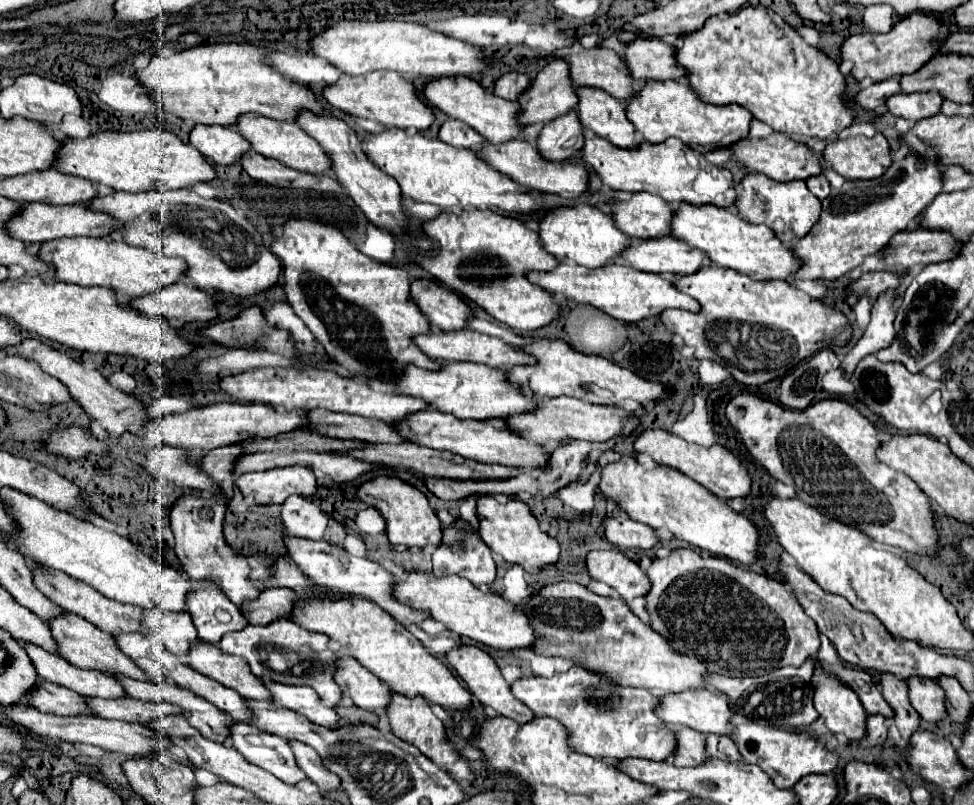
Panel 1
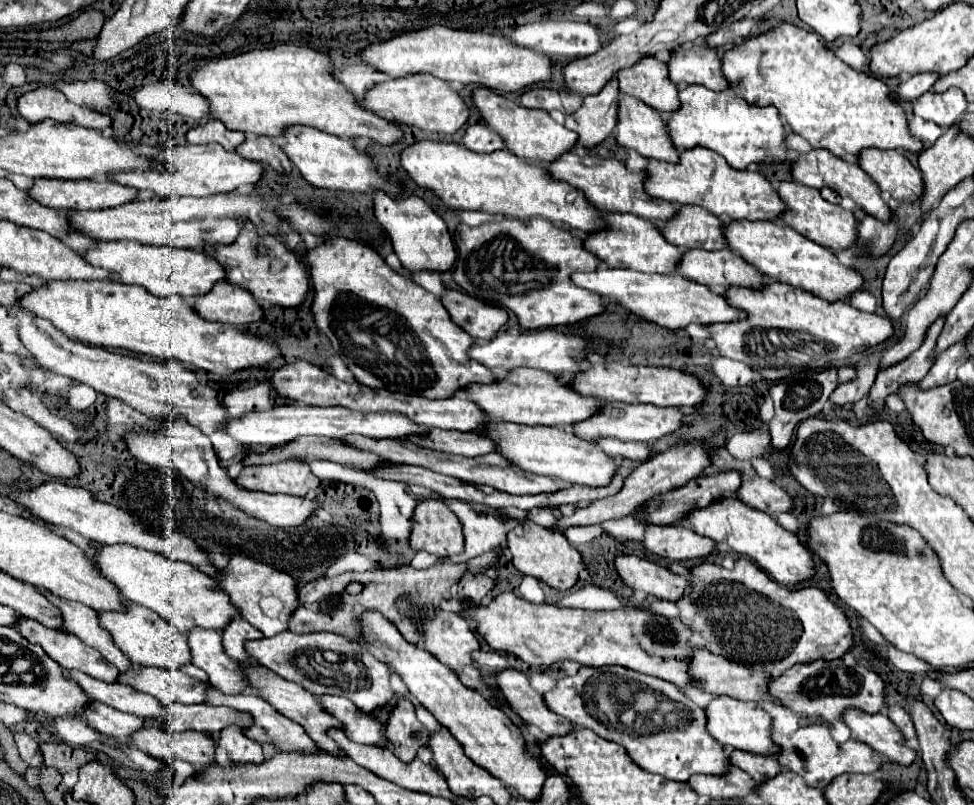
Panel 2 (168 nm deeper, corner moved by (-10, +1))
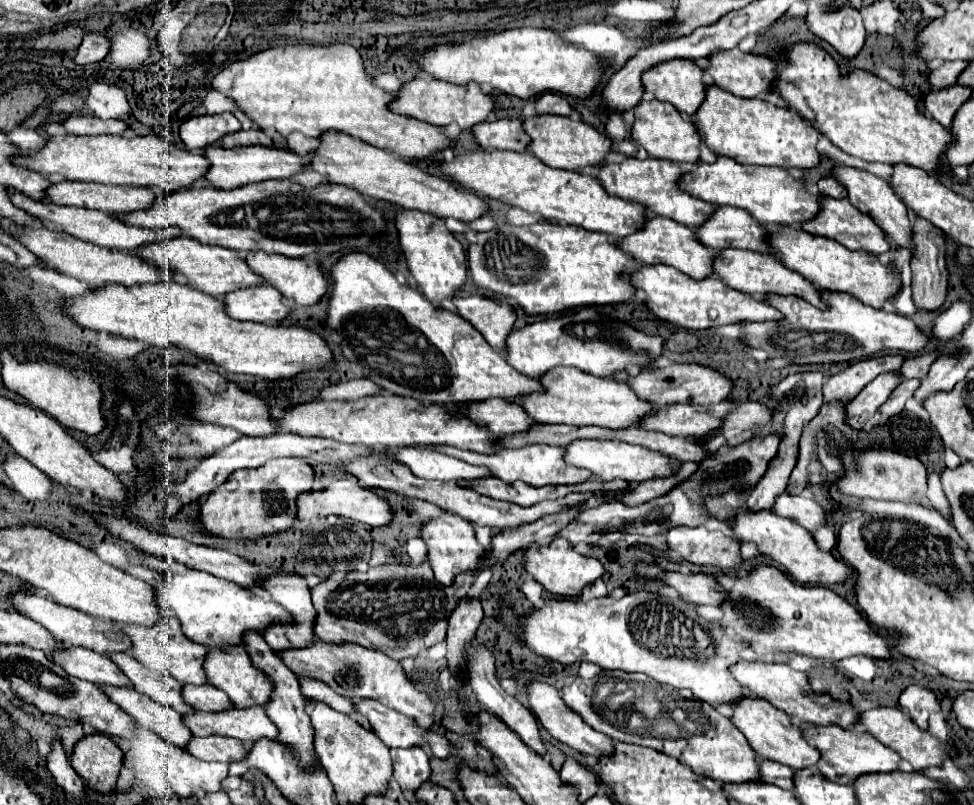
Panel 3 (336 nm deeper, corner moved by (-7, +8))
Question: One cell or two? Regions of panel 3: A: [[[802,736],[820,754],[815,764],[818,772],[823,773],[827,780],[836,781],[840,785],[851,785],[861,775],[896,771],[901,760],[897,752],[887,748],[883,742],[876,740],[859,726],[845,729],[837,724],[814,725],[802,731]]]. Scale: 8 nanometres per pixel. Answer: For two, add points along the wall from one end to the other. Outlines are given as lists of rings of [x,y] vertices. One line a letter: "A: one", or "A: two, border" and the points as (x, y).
A: one

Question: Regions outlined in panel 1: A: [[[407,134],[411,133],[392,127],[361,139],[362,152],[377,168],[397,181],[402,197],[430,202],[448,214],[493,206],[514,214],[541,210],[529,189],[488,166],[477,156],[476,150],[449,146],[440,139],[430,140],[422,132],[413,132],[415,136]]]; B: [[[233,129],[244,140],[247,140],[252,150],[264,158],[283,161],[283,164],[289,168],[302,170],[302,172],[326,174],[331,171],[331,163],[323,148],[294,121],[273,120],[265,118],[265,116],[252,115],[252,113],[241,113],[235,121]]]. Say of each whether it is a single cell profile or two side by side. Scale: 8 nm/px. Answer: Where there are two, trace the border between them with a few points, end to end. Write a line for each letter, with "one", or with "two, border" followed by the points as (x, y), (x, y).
A: one
B: one

